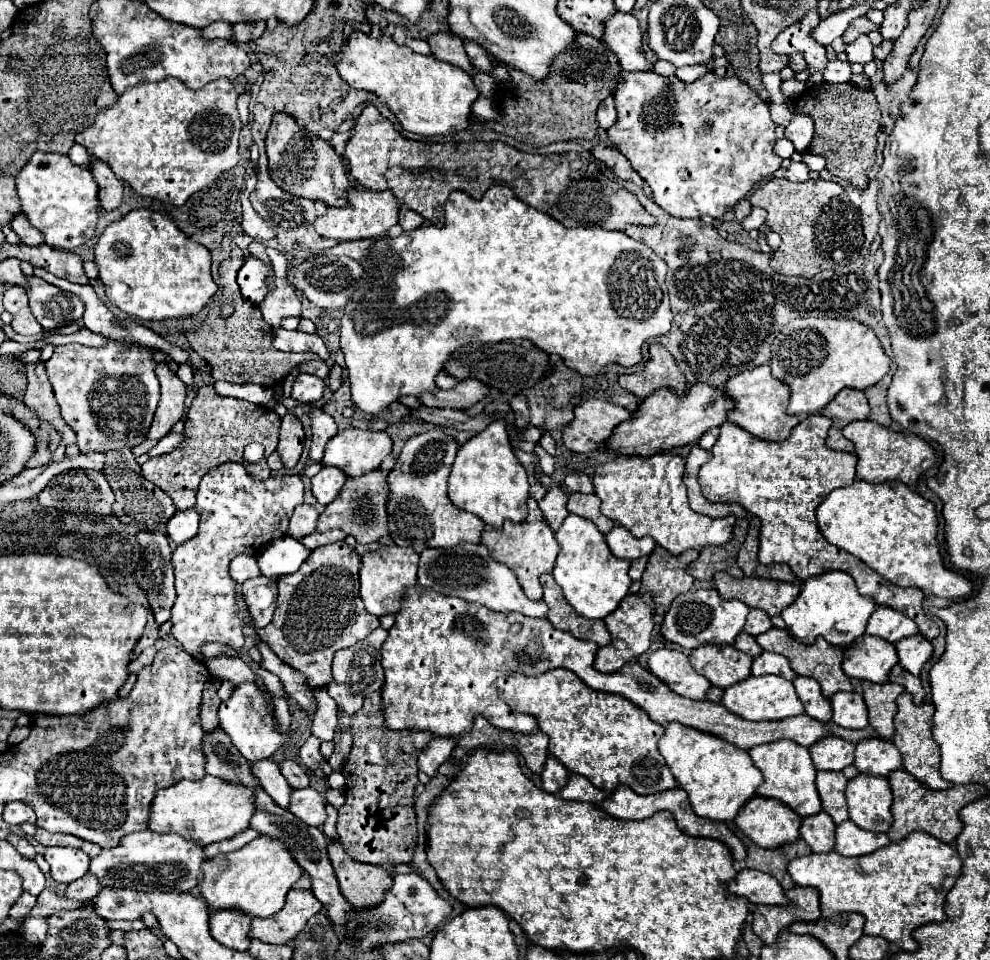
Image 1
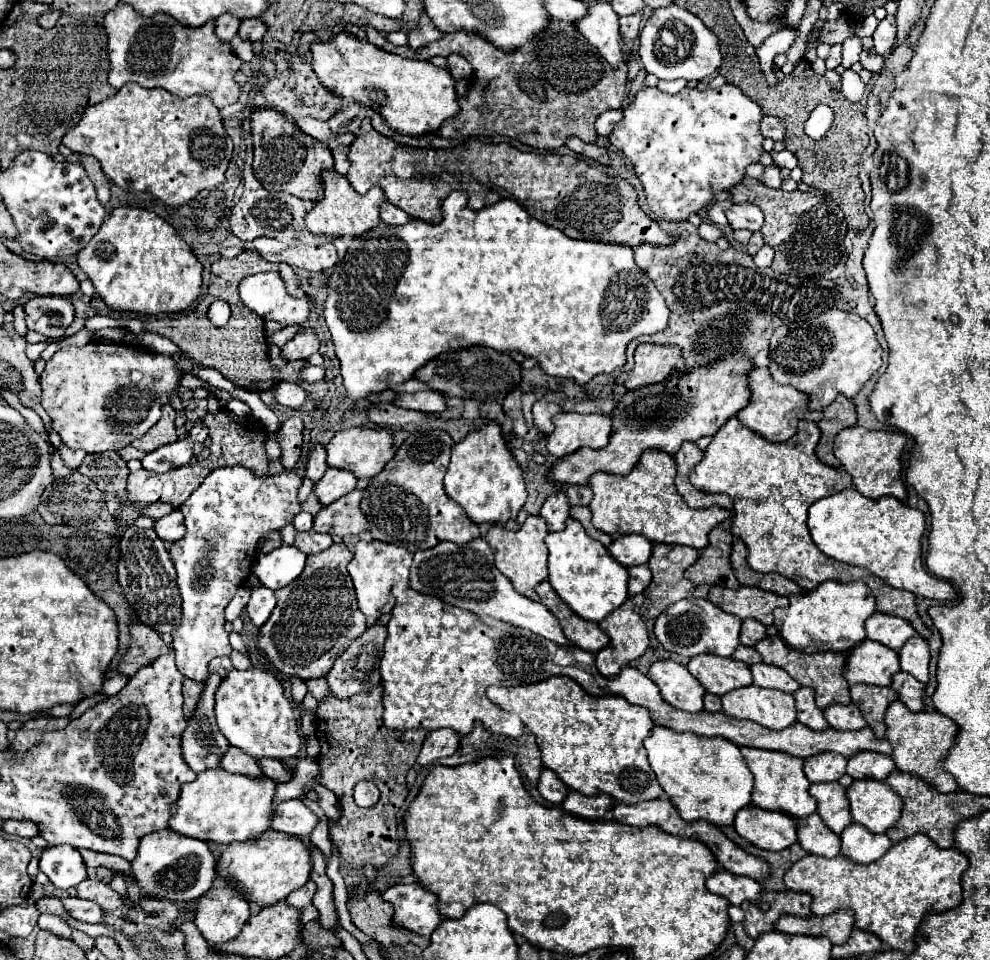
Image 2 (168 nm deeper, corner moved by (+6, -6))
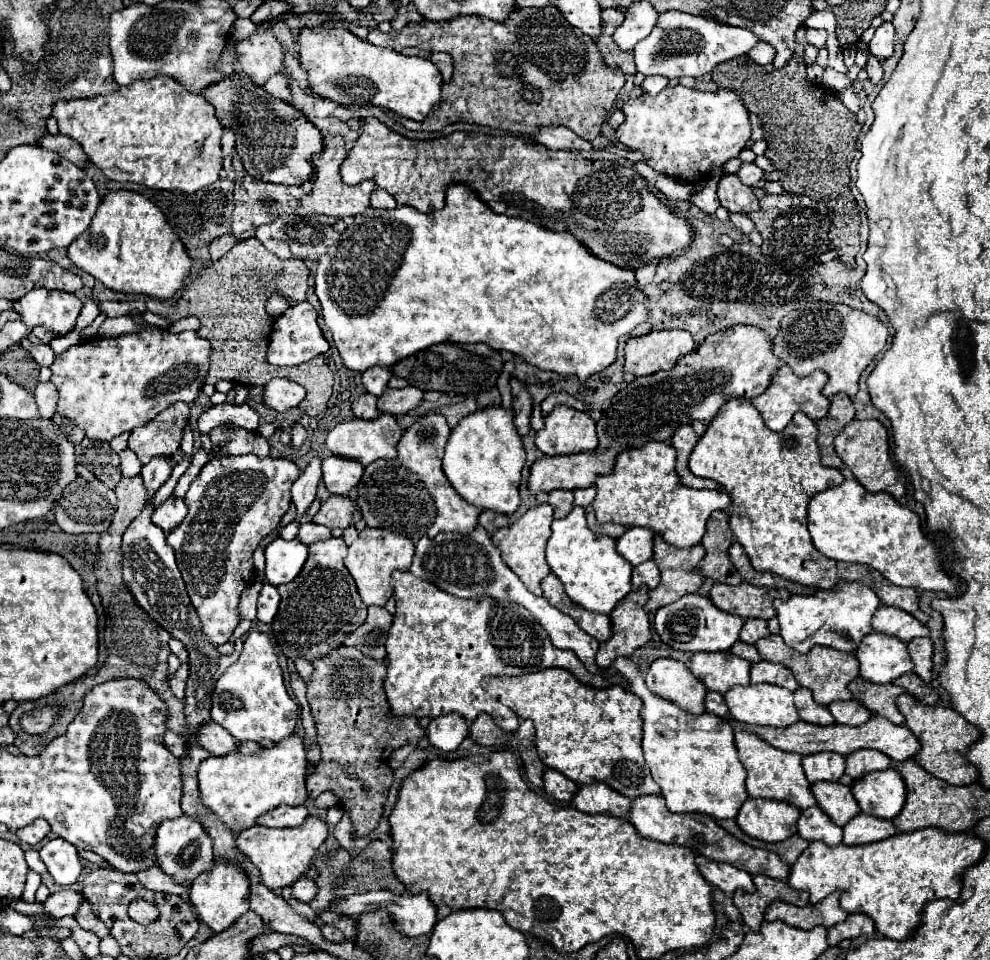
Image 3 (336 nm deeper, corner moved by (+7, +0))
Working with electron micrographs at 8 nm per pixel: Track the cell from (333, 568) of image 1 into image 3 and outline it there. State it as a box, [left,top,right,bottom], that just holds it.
[272,538,366,662]

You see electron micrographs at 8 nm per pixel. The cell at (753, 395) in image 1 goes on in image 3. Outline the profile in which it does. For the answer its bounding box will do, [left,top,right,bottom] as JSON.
[752,364,830,432]

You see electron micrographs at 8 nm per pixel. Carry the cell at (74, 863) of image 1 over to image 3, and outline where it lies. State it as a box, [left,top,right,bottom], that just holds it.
[40,838,82,886]

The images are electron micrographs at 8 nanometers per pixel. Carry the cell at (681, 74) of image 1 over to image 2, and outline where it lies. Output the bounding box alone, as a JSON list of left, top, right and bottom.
[657,80,687,94]

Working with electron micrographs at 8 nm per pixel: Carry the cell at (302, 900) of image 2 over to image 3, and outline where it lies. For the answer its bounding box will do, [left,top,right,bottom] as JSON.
[292,878,318,902]

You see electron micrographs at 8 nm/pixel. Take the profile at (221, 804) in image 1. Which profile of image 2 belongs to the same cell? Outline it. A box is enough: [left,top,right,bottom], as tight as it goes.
[167,768,277,844]

